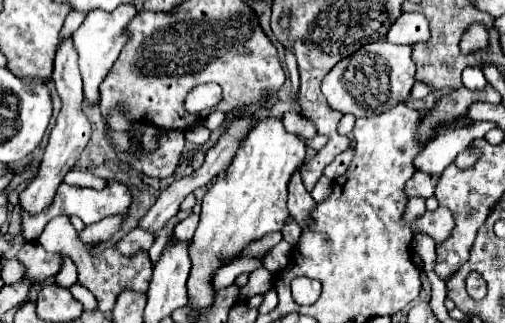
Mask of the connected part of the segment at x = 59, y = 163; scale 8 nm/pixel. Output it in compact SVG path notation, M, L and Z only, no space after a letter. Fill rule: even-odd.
M64 38L58 46L56 52L56 60L54 60L54 74L52 74L54 86L62 98L62 110L56 118L56 126L50 132L50 140L46 146L46 152L42 156L40 162L40 170L38 176L26 186L26 190L20 194L20 206L24 210L28 210L30 214L38 214L40 210L44 210L52 198L54 198L54 190L58 188L58 184L64 180L66 172L78 162L80 152L86 148L90 136L92 136L92 128L90 128L90 120L86 118L86 114L82 112L82 76L78 70L78 52L72 44L72 38Z

